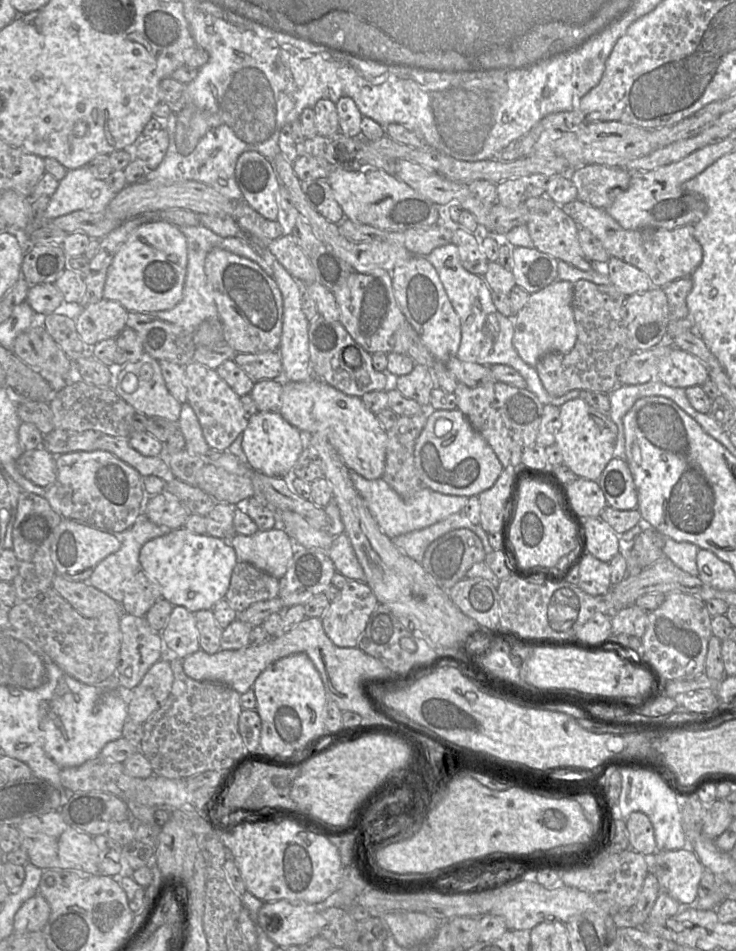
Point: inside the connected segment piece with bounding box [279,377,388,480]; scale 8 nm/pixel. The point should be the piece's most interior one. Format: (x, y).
(313, 406)

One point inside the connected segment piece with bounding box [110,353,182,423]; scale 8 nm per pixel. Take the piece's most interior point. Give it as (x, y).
(140, 383)

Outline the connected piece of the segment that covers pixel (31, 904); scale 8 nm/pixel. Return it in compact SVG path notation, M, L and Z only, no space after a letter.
M39 893L28 899L14 917L14 932L28 933L41 931L51 913L46 899Z

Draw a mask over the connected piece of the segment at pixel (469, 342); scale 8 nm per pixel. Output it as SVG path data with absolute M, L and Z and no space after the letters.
M449 243L422 257L425 257L437 271L446 294L460 319L461 341L456 357L462 361L482 365L509 365L523 376L527 384L526 388L534 393L543 405L565 403L566 394L560 397L550 396L542 385L536 368L520 358L513 346L513 318L504 316L496 309L492 302L491 289L483 276L472 274L463 268L457 246Z

